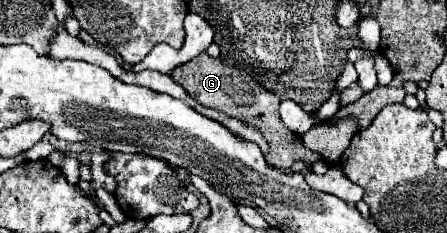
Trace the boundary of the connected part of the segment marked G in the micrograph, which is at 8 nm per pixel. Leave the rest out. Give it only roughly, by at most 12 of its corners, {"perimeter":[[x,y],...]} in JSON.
{"perimeter":[[199,54],[171,78],[199,104],[257,128],[269,166],[321,160],[279,118],[279,98]]}

